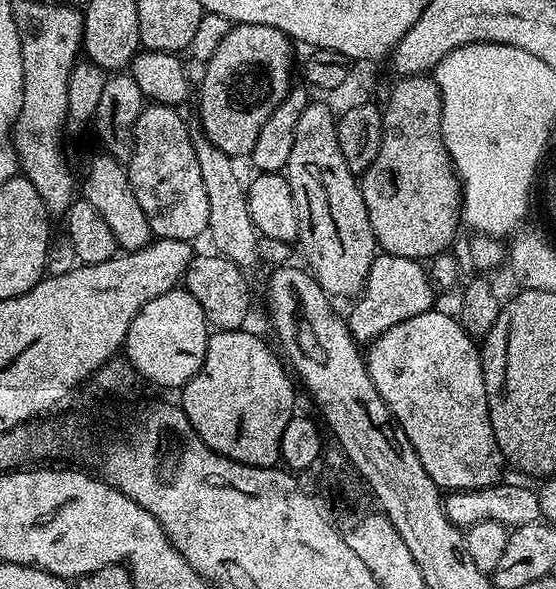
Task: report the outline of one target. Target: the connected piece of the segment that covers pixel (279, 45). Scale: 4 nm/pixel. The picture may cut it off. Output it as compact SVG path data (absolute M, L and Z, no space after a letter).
M238 23L230 26L227 37L219 49L204 64L205 76L201 79L201 123L199 129L215 145L234 157L248 156L258 140L259 131L271 113L287 97L293 82L293 47L289 36L271 25Z

